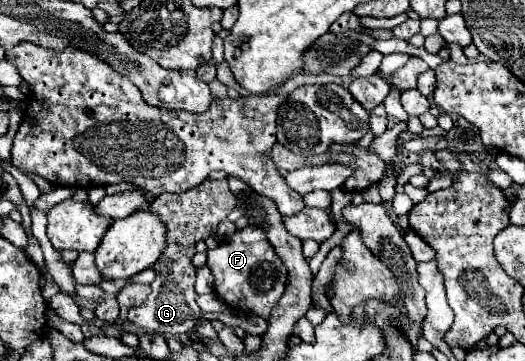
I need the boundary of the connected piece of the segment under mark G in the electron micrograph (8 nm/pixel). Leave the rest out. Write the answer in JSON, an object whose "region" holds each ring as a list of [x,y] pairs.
{"region":[[[204,180],[200,186],[190,188],[180,194],[160,194],[152,204],[150,210],[160,214],[168,226],[168,246],[162,256],[156,260],[156,280],[152,282],[152,294],[144,306],[128,310],[126,322],[132,322],[146,332],[152,334],[184,334],[190,332],[198,318],[200,308],[196,304],[196,290],[194,290],[194,266],[192,256],[196,254],[195,244],[212,236],[220,224],[236,206],[236,198],[228,188],[228,180]]]}

